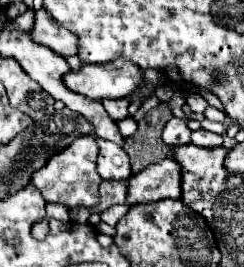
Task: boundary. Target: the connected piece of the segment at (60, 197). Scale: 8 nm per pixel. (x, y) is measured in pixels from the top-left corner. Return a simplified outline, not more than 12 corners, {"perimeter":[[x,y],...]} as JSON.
{"perimeter":[[92,134],[52,156],[30,182],[48,204],[94,208],[102,178]]}

